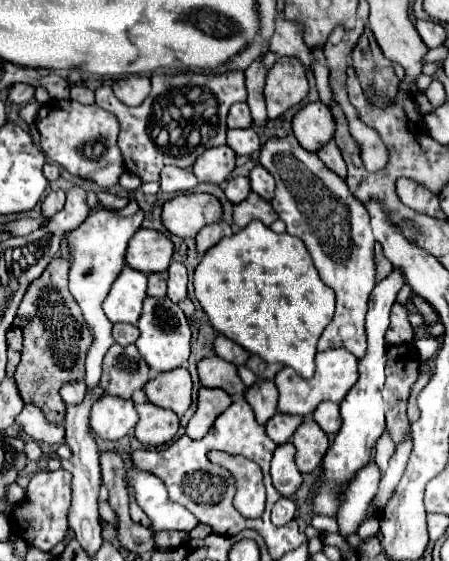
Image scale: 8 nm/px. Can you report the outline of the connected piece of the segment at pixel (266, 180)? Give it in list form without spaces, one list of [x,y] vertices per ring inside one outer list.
[[[256,166],[250,172],[250,184],[252,184],[252,192],[262,196],[264,200],[270,202],[274,198],[274,178],[264,166]]]

